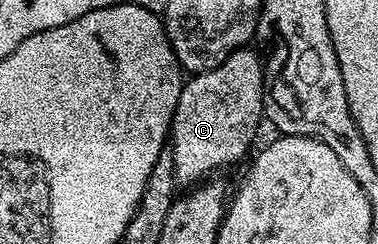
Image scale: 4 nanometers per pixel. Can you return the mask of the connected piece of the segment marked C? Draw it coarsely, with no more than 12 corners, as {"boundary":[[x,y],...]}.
{"boundary":[[253,49],[182,86],[173,176],[237,163],[265,114]]}

